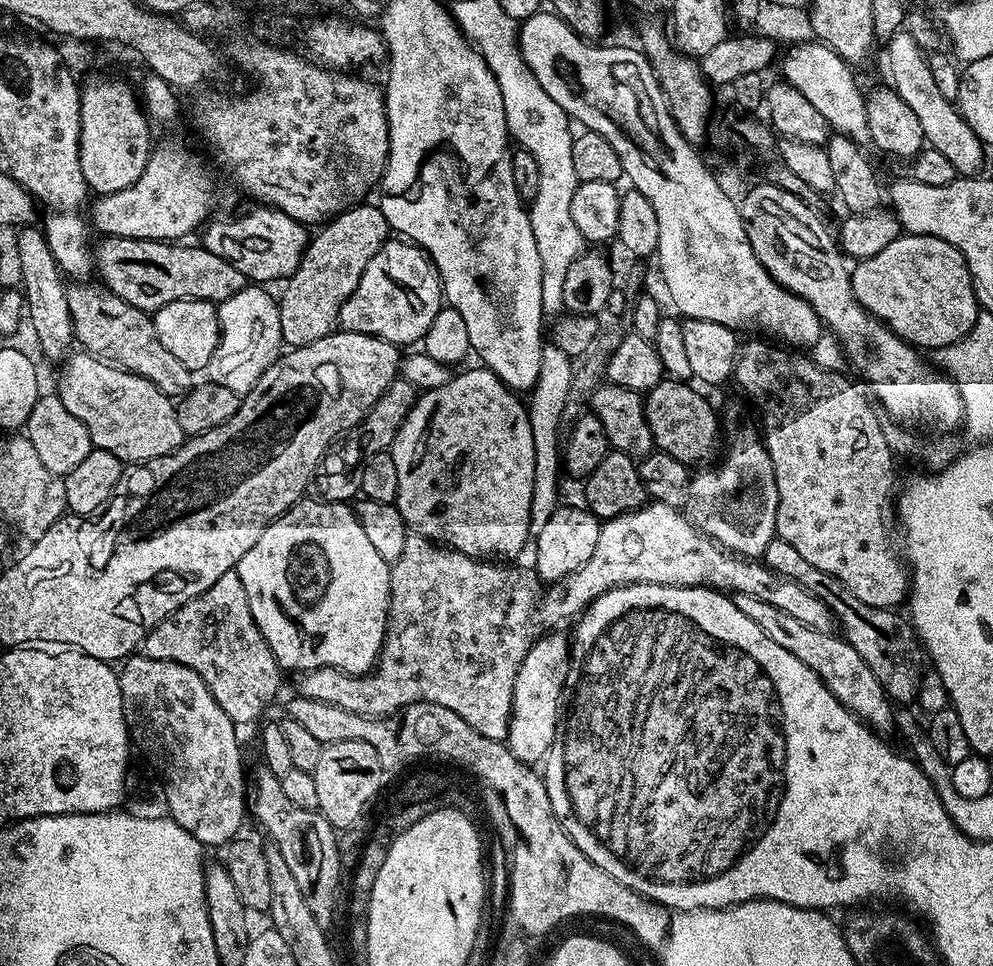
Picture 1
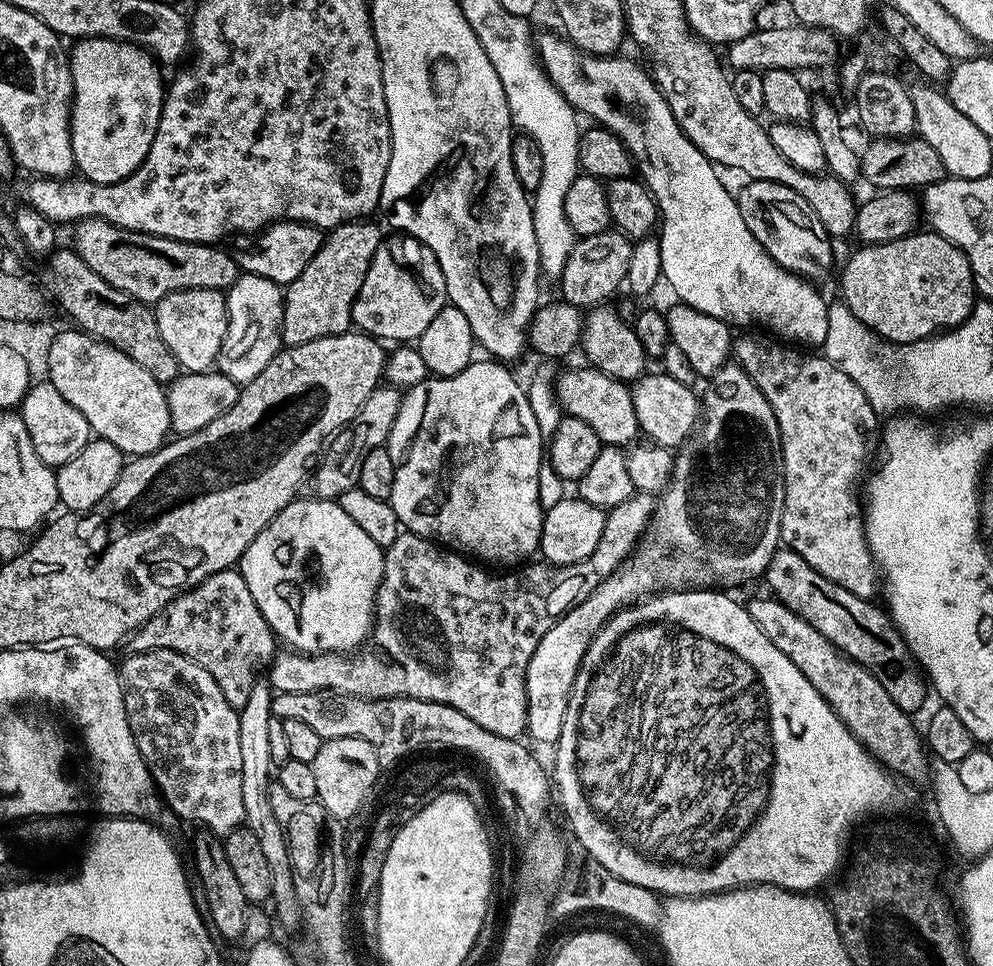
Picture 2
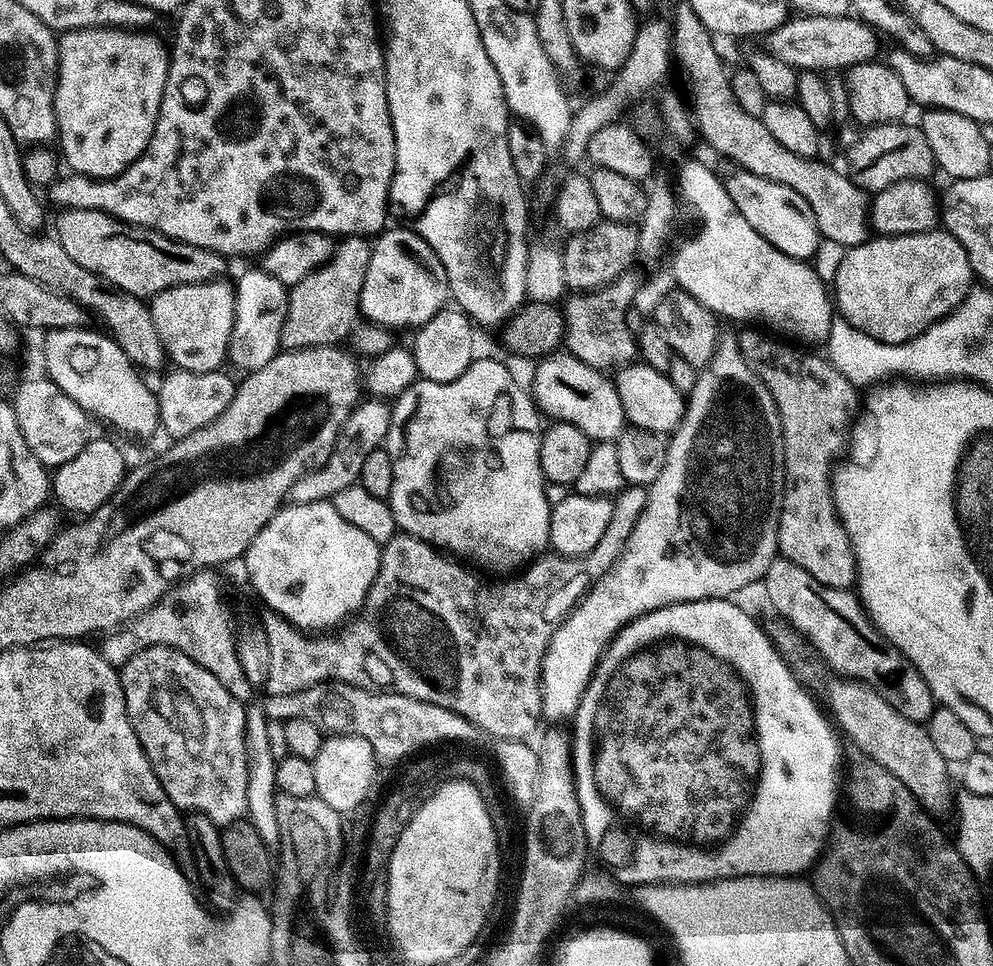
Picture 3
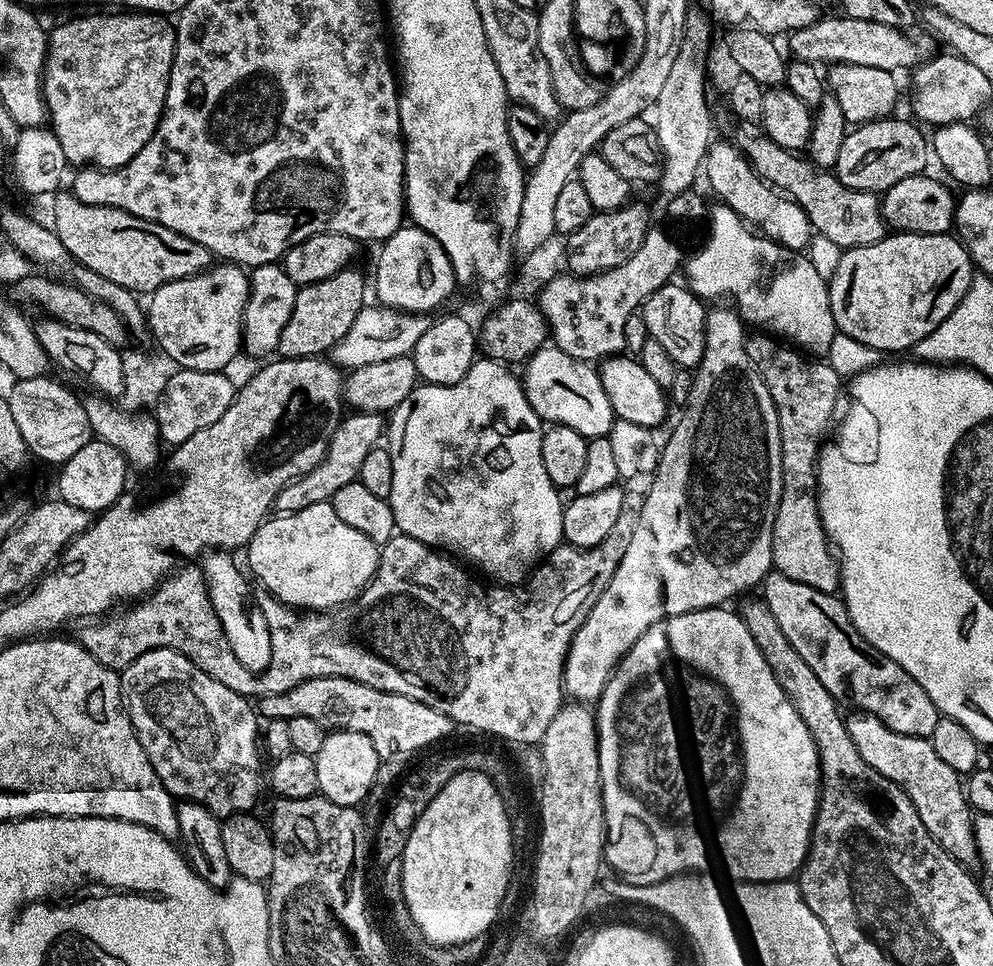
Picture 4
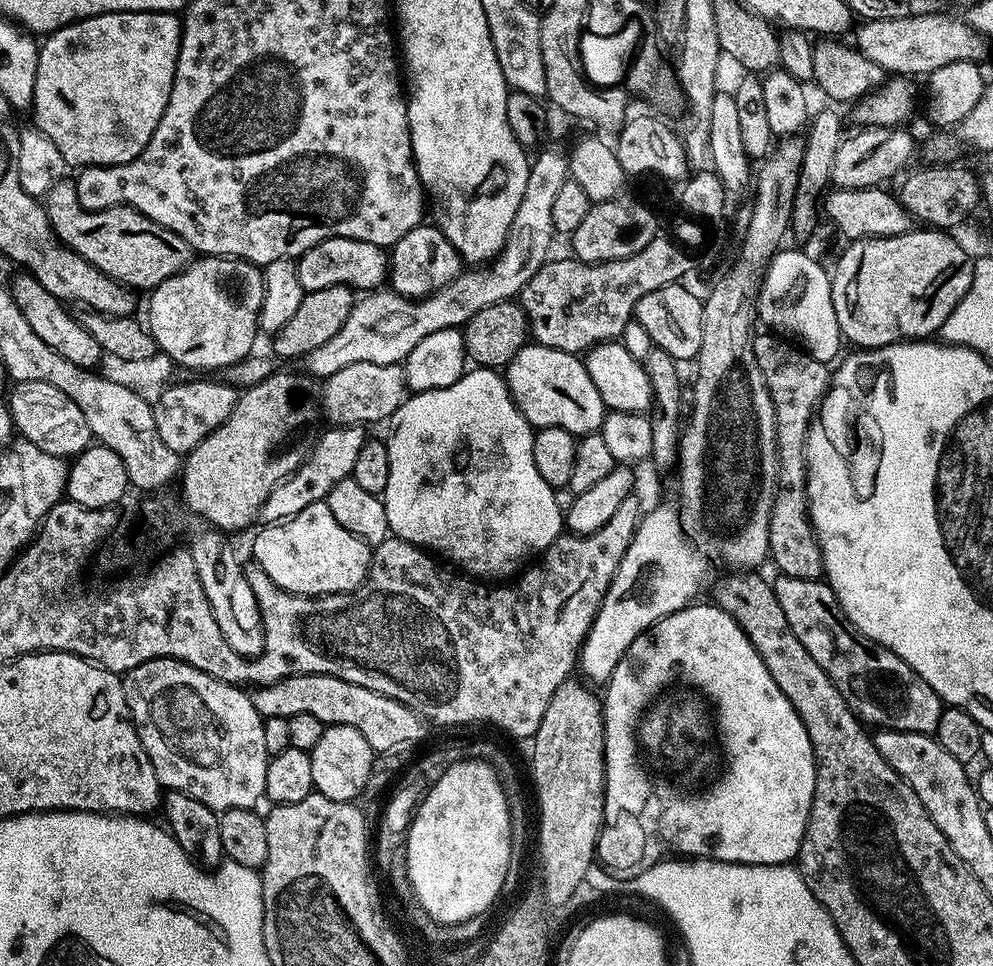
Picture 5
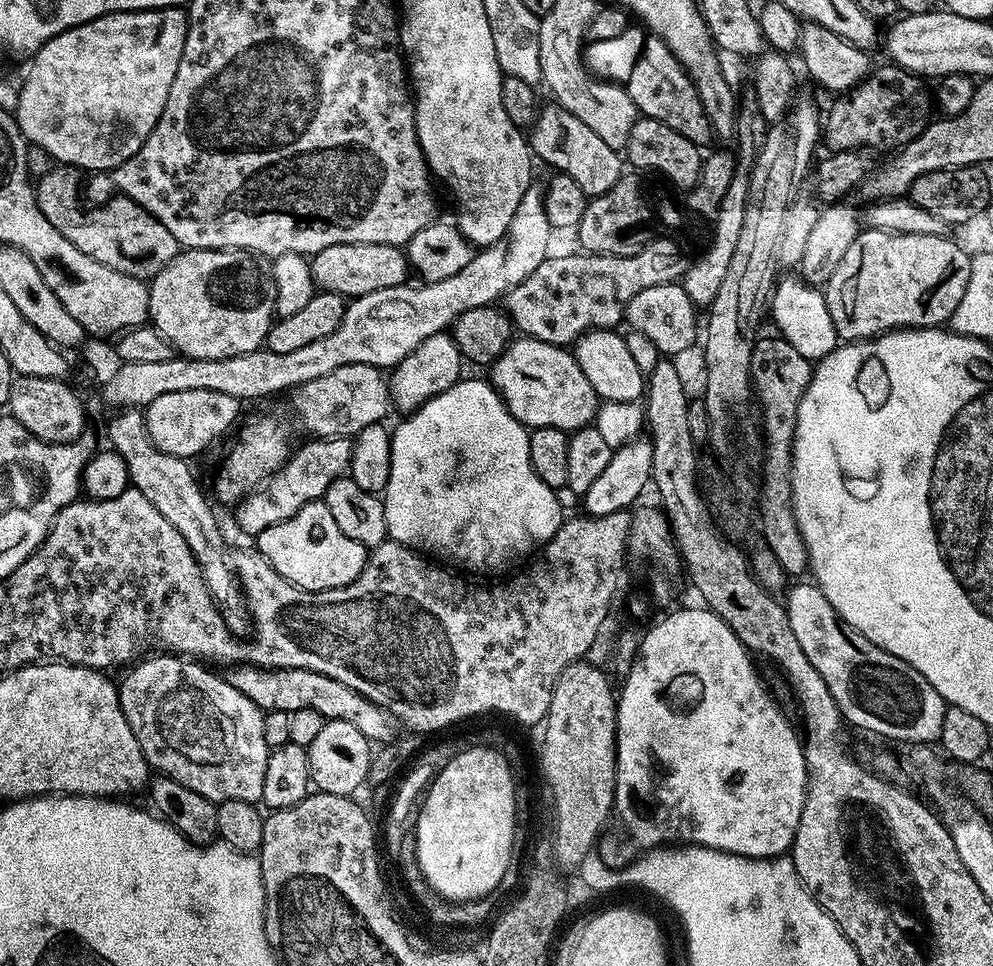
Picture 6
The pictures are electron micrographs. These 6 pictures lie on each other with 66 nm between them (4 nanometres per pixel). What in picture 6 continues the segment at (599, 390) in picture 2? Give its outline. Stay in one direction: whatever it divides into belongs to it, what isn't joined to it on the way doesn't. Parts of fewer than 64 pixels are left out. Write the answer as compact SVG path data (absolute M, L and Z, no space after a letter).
M521 335L491 365L490 372L490 383L504 399L512 417L529 430L575 430L589 427L596 419L598 397L594 386L590 386L586 374L582 374L582 366L578 366L567 347Z

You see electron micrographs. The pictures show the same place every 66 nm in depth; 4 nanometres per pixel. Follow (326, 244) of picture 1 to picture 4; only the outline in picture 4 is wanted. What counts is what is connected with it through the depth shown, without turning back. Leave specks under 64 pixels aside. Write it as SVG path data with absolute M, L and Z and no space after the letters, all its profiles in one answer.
M349 266L328 280L303 285L297 291L290 322L286 322L286 330L282 330L278 349L281 357L289 360L301 360L304 356L319 357L331 350L344 337L346 330L354 326L354 318L358 318L366 306L364 276L354 269Z

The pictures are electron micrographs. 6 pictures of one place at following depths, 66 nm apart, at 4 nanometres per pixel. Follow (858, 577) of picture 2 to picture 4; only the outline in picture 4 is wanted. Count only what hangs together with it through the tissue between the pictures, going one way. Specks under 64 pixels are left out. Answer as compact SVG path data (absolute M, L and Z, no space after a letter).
M768 334L749 335L746 354L750 354L754 366L764 375L780 414L784 485L774 522L772 562L775 571L794 578L796 582L806 582L808 586L814 586L814 590L835 593L842 584L841 562L820 520L818 461L826 440L824 435L836 412L842 378L828 363L820 361L819 364L816 361L819 359L809 358Z

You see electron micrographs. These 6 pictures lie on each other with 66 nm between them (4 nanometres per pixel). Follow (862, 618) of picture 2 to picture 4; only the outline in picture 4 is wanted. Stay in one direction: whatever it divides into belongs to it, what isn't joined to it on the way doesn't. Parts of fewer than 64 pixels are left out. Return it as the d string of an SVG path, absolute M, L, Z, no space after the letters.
M775 570L762 581L762 598L778 618L783 633L794 648L816 670L827 688L852 696L857 709L874 712L885 724L902 734L931 737L942 715L922 686L894 658L882 654L858 630L848 606L839 595L814 590Z

